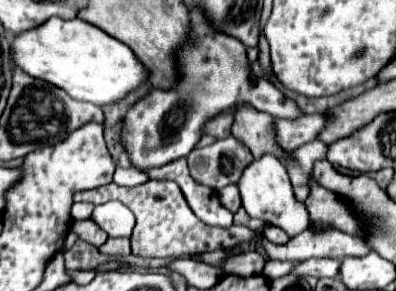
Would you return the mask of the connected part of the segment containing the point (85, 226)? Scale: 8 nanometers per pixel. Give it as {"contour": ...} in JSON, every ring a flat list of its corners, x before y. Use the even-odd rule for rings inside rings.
{"contour":[[81,220,81,222,73,222,71,232,75,232,83,242,89,242,93,246,101,246,107,242,107,232,103,232,101,228,97,228,97,224,93,224,93,220]]}

